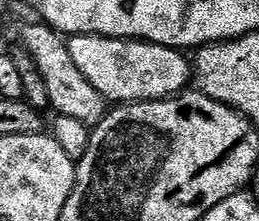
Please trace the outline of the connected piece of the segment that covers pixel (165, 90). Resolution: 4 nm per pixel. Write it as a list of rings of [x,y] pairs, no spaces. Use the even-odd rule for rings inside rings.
[[[83,33],[67,40],[69,55],[77,65],[77,70],[89,78],[93,88],[100,92],[109,102],[120,104],[135,104],[139,100],[167,100],[170,96],[177,96],[188,87],[193,80],[193,64],[187,60],[178,48],[161,46],[148,40],[123,40],[117,36],[102,36],[95,33]]]

